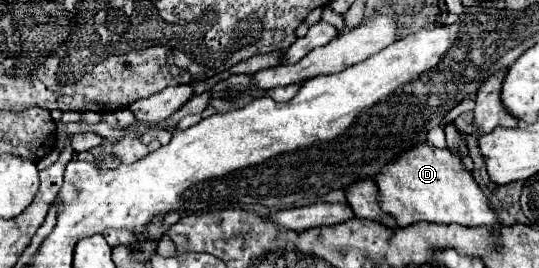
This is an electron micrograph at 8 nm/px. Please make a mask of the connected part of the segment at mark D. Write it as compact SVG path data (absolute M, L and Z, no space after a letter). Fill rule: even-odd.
M423 142L421 146L401 154L397 162L385 166L385 170L377 174L375 182L379 188L377 200L381 210L395 216L397 224L401 218L399 226L409 226L415 222L455 222L461 226L489 226L493 230L501 226L471 172L447 148L441 150L429 142Z

